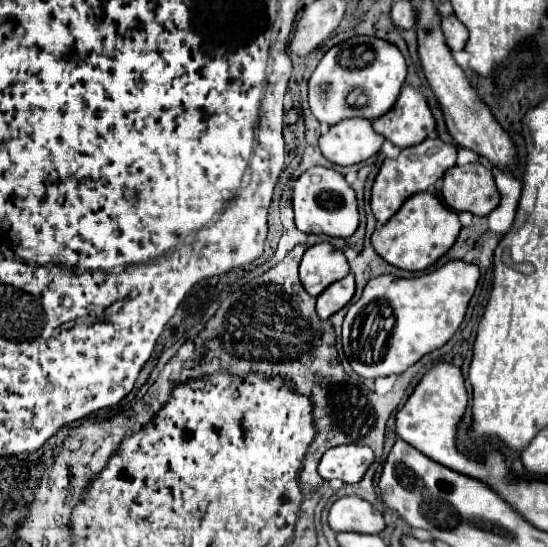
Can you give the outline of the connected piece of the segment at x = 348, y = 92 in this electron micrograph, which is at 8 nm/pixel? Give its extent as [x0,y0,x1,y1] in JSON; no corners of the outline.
[308,36,406,126]

